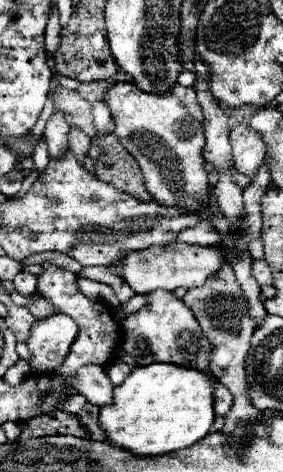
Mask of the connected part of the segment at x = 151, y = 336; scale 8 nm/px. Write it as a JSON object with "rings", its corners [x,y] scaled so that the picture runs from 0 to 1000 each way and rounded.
{"rings":[[[551,614],[516,623],[516,644],[459,674],[431,678],[431,737],[495,775],[523,775],[544,767],[601,767],[657,780],[693,780],[728,788],[735,784],[735,754],[742,754],[742,725],[721,716],[686,665],[643,636],[629,636],[608,619]]]}

